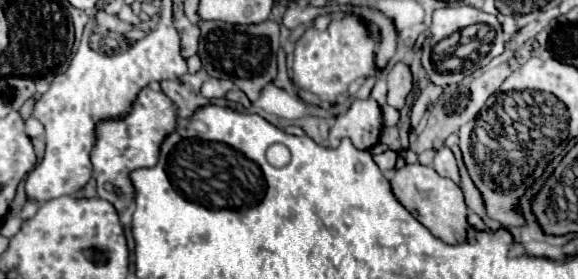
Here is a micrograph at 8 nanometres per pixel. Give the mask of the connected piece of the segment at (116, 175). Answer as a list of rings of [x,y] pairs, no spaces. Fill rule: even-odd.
[[[143,88],[137,94],[125,118],[101,120],[95,126],[95,142],[91,150],[91,162],[93,162],[93,174],[97,180],[99,198],[109,200],[121,214],[135,196],[131,182],[127,180],[129,172],[135,168],[155,166],[159,158],[159,144],[163,142],[163,136],[175,130],[175,126],[177,126],[177,120],[175,120],[175,108],[171,100],[167,100],[163,92],[155,92],[151,88]],[[113,188],[117,188],[121,194],[115,194]]]

